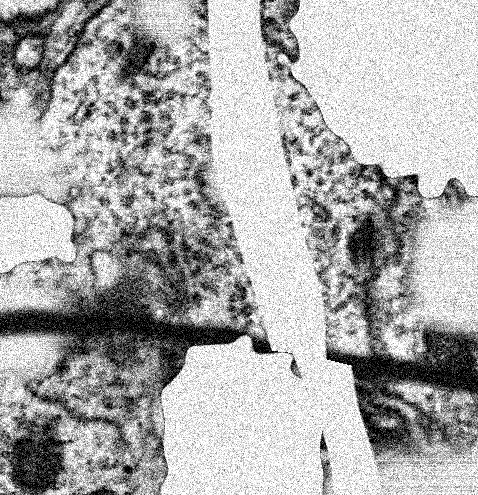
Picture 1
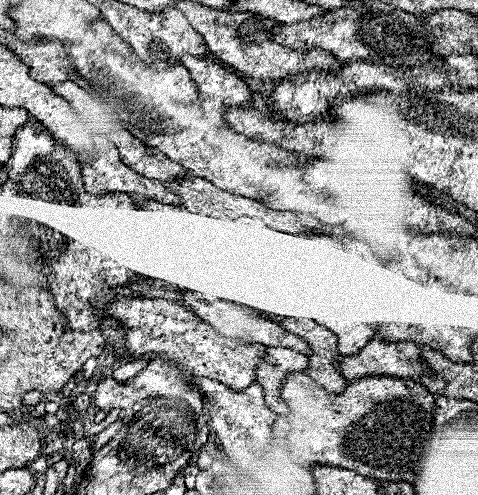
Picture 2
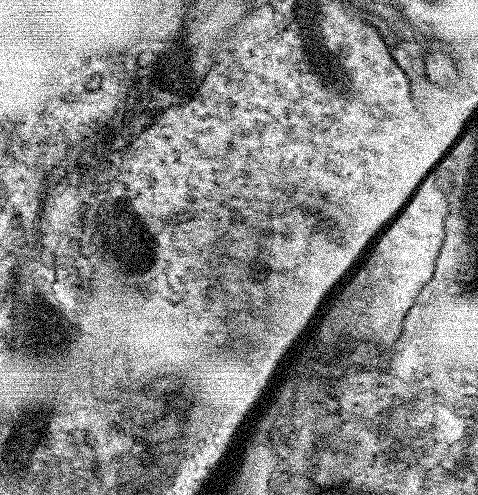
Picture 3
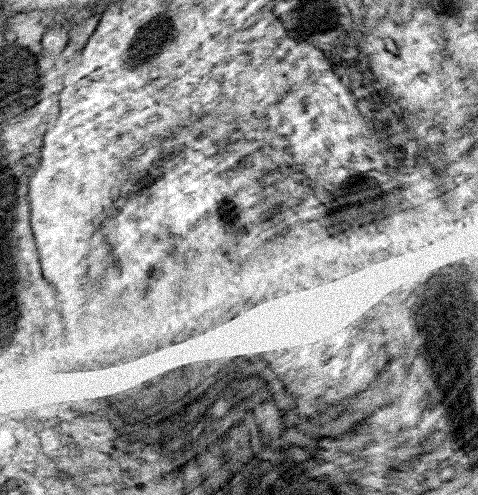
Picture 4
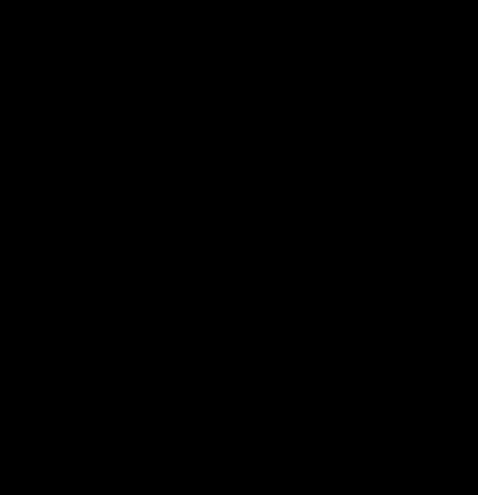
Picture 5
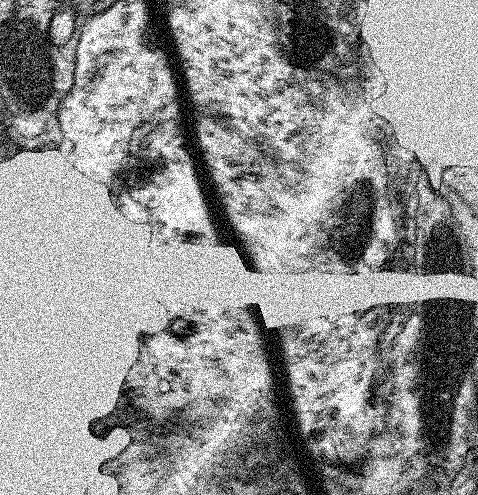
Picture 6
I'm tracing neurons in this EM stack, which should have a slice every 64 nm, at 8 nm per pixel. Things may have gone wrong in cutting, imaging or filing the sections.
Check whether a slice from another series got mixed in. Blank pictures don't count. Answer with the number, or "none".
2

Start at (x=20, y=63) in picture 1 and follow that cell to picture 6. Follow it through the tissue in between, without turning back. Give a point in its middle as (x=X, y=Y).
(x=60, y=28)

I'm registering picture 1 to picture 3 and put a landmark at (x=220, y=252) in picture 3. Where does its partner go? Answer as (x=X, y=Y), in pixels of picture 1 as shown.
(x=231, y=261)

